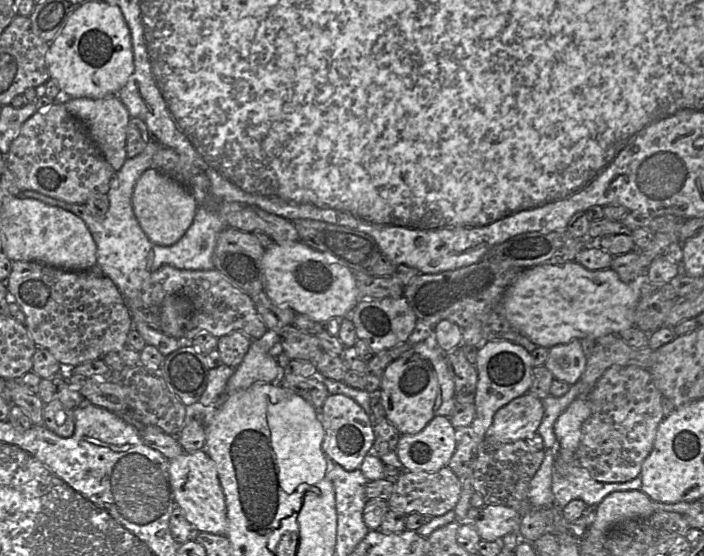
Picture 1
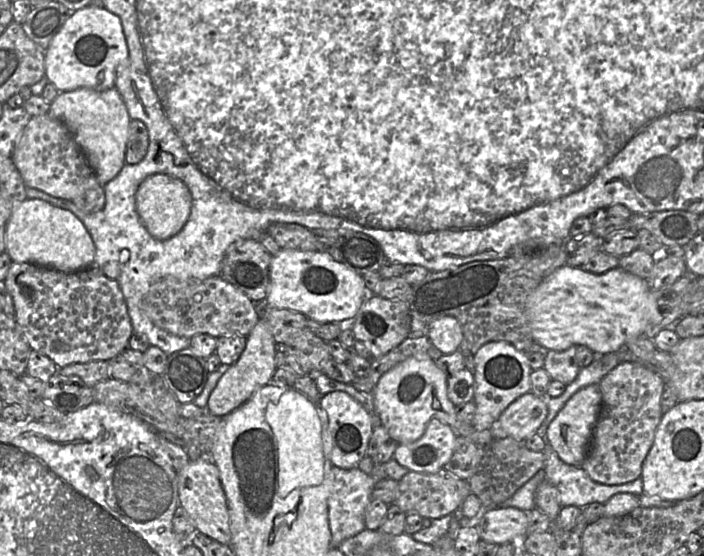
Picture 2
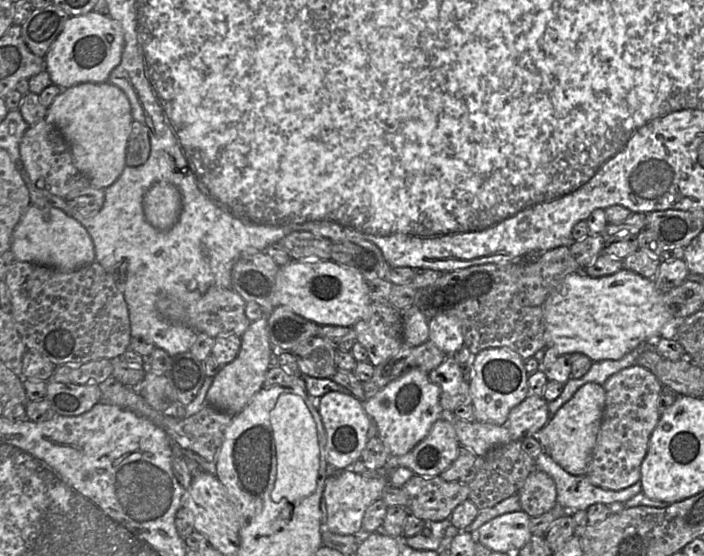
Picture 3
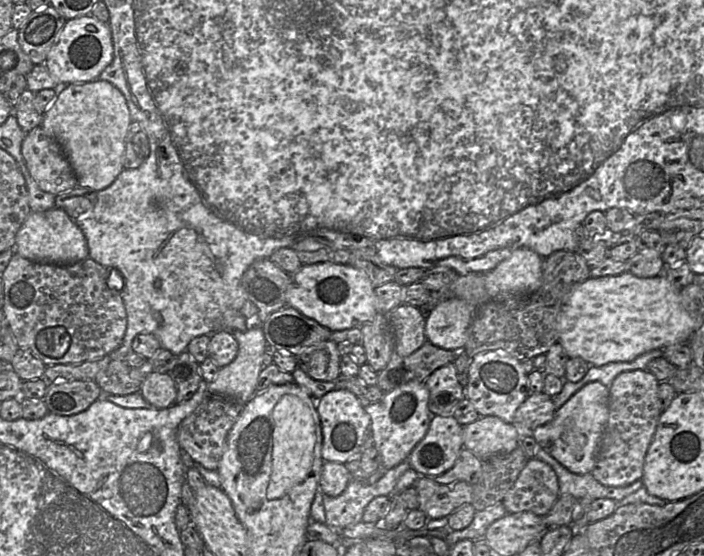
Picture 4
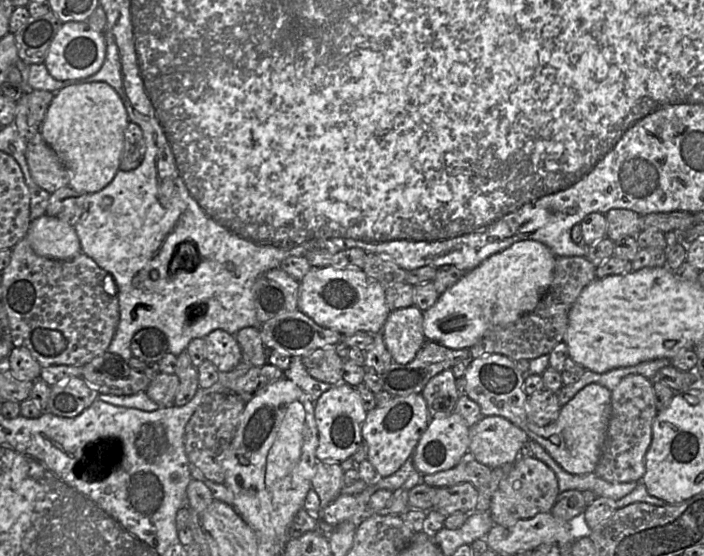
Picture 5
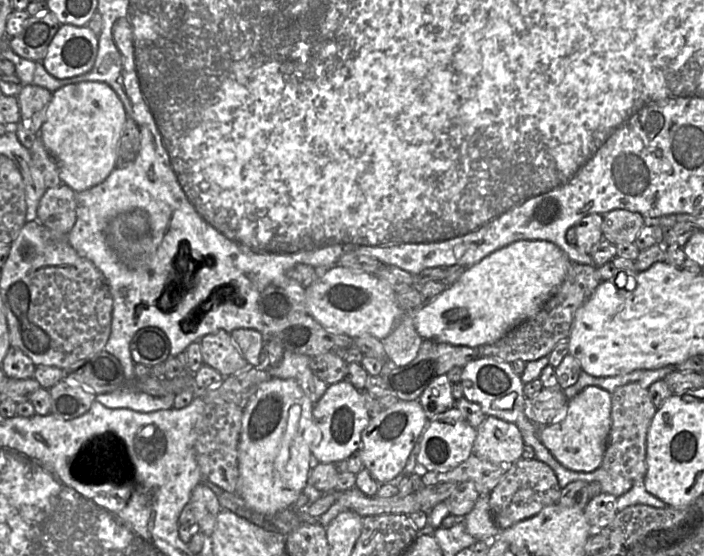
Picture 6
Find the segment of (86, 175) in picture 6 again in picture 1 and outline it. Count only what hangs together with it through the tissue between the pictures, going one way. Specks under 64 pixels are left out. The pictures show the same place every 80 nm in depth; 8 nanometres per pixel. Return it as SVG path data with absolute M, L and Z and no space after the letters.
M108 95L102 98L70 98L64 105L74 117L84 124L104 159L115 172L118 171L127 158L126 141L130 120L130 115L118 95Z

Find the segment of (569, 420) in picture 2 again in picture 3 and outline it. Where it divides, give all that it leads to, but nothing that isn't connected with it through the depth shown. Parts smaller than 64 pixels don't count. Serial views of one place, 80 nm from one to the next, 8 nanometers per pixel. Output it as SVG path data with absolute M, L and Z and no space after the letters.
M586 383L557 411L544 428L533 435L540 442L542 451L572 475L587 474L604 415L605 400L603 385Z

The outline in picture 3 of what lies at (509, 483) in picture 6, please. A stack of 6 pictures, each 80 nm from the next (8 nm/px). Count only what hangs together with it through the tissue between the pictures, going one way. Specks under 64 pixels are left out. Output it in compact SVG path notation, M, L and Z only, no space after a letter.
M539 469L530 473L517 494L521 510L530 517L540 516L558 504L554 480Z

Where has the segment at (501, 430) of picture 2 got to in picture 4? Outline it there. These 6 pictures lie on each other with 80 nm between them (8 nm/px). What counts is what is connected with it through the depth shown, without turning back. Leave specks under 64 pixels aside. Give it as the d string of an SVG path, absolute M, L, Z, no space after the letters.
M544 392L530 394L515 412L513 421L513 425L520 432L520 444L522 437L532 437L536 428L551 422L556 411L552 397Z

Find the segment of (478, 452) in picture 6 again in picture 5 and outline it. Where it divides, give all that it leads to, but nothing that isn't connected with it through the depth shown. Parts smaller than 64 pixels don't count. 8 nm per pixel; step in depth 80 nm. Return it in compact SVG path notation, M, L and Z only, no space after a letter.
M483 416L469 429L469 452L475 459L490 467L511 467L519 458L523 445L529 440L527 433L502 416Z

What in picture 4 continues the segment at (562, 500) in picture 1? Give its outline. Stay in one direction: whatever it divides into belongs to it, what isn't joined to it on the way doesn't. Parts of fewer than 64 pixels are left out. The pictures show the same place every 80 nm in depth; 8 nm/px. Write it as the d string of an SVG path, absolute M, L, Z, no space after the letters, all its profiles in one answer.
M537 442L535 458L545 462L554 470L558 478L560 495L569 494L578 500L590 498L594 501L600 498L609 498L620 502L643 486L642 481L637 480L628 486L609 487L598 482L591 473L584 475L571 473L549 455Z

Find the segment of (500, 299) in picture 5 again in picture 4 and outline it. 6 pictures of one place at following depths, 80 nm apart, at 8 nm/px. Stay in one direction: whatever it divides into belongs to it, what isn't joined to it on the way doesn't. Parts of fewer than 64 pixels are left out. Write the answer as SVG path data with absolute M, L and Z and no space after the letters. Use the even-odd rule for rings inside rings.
M519 248L491 271L477 274L484 274L484 285L492 299L509 295L529 295L542 284L543 260L544 258L535 251L528 248ZM459 298L441 301L426 313L426 340L445 350L460 352L464 349L474 306Z

